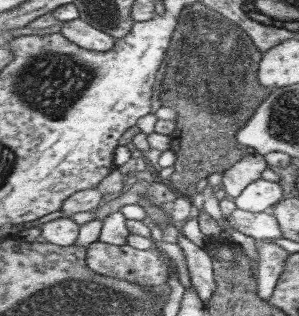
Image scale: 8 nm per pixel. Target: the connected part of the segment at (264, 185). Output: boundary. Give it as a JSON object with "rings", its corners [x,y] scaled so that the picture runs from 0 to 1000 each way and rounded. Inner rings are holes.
{"rings":[[[870,563],[829,582],[779,636],[796,661],[836,671],[890,671],[943,636],[946,604],[930,576]]]}

